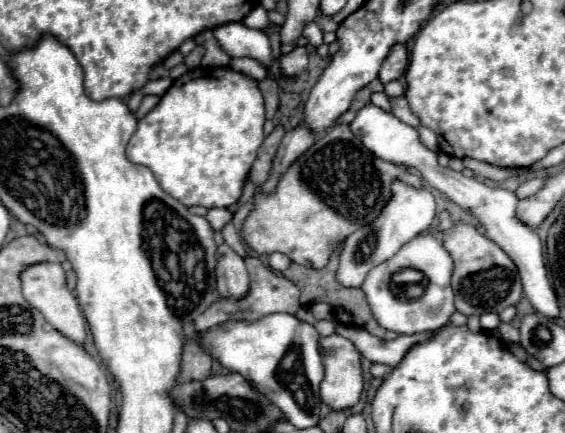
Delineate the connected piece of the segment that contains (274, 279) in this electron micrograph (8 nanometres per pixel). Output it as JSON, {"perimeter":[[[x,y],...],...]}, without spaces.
{"perimeter":[[[246,256],[244,258],[248,274],[250,274],[250,290],[246,296],[242,298],[218,298],[216,302],[212,302],[208,306],[208,310],[204,314],[200,314],[194,324],[196,330],[206,330],[210,326],[222,324],[224,320],[258,320],[260,316],[266,314],[276,314],[276,312],[286,312],[286,314],[296,314],[300,308],[300,290],[294,282],[290,282],[288,278],[284,278],[282,274],[270,270],[268,266],[264,266],[256,256]]]}

